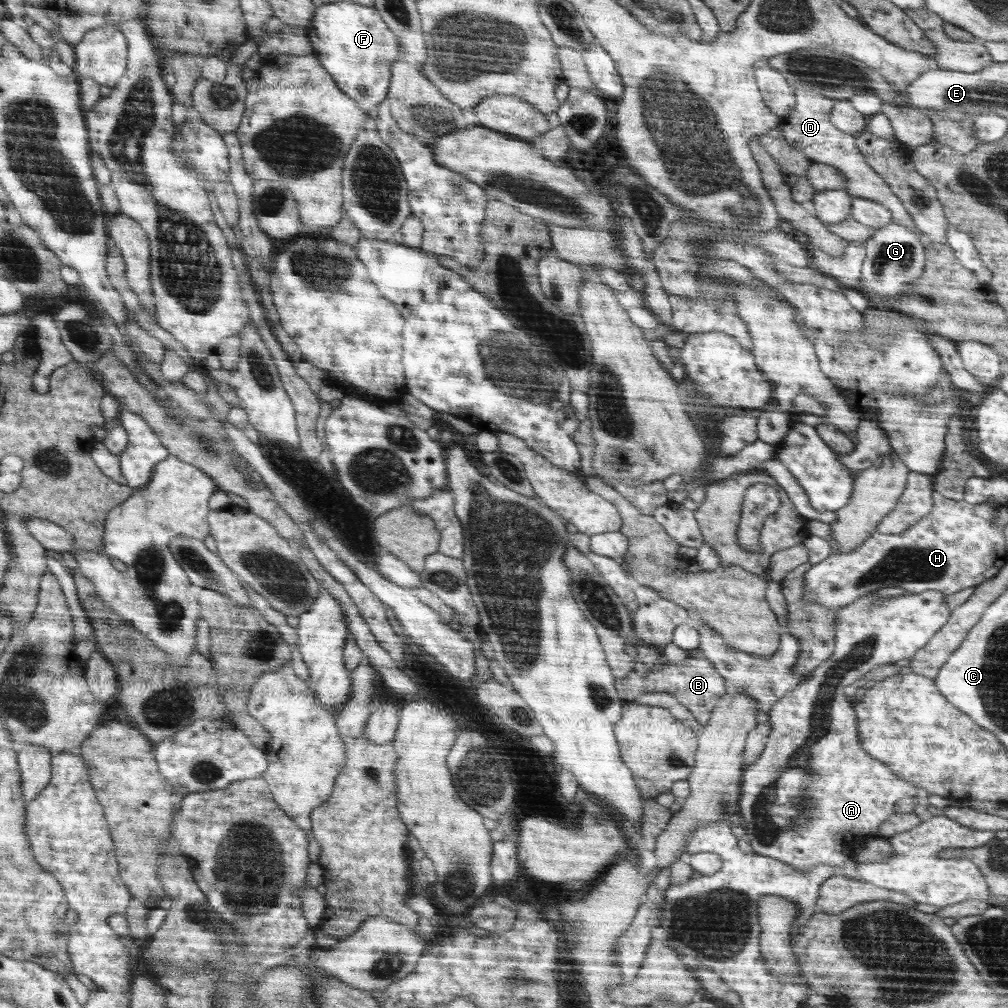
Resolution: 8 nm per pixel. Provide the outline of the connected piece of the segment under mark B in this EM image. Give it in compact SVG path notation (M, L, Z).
M699 648L687 652L687 660L681 663L667 661L660 670L651 670L648 674L638 673L632 670L622 680L615 679L615 687L620 698L625 703L633 702L637 697L650 692L669 692L680 703L683 704L692 716L701 724L708 724L711 712L716 708L718 699L727 693L728 688L724 686L725 678L722 678L715 666L703 655Z

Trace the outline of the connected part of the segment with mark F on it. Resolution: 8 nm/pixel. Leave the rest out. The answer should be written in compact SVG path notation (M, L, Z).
M338 1L320 6L314 13L315 16L307 27L313 54L344 94L355 99L366 114L376 116L378 106L385 100L390 88L391 64L403 51L399 46L399 39L374 6Z

